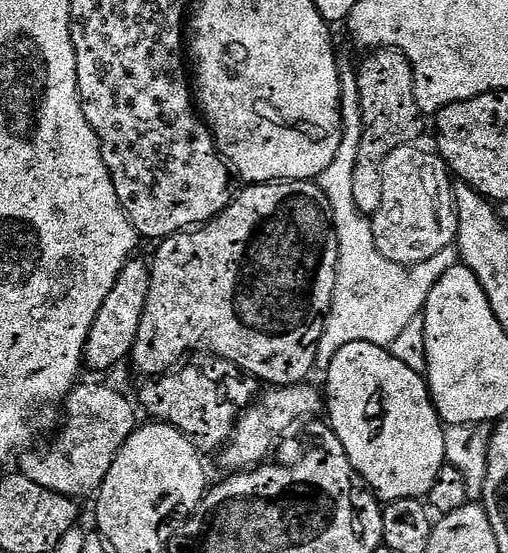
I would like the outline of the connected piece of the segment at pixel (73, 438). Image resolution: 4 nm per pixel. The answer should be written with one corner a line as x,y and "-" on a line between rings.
79,383
67,395
65,409
66,422
58,438
42,454
28,454
20,465
20,472
48,491
75,499
93,498
108,471
112,471
112,463
128,436
126,397
106,385

